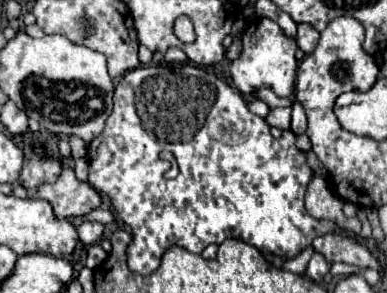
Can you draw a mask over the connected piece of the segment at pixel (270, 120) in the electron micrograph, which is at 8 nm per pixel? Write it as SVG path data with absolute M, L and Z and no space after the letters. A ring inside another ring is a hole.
M276 107L268 113L266 123L272 127L278 127L278 129L288 129L290 127L290 113L292 113L292 107Z

